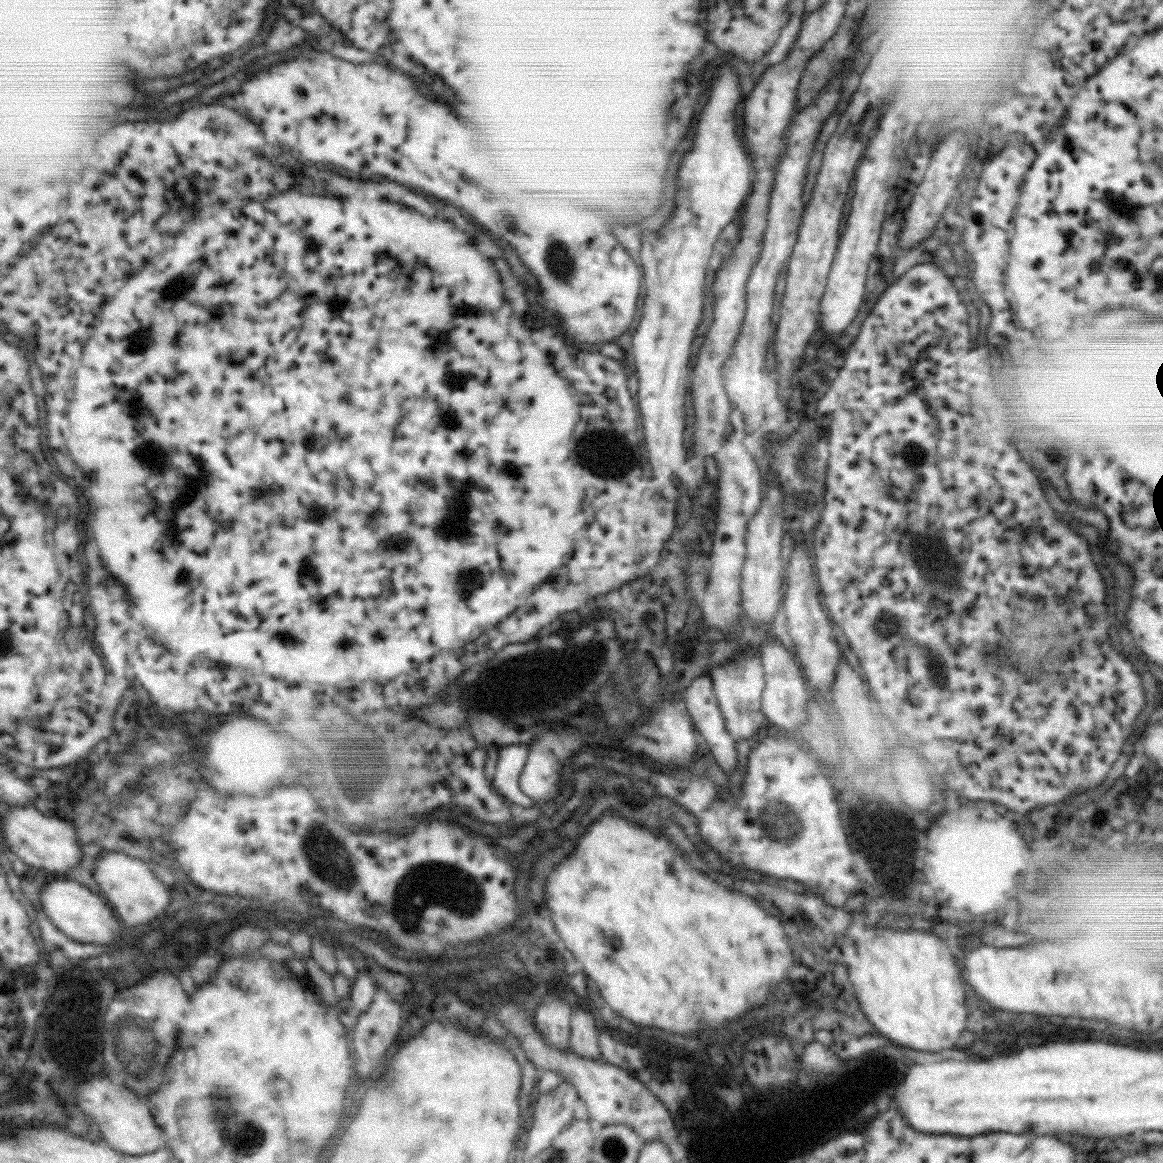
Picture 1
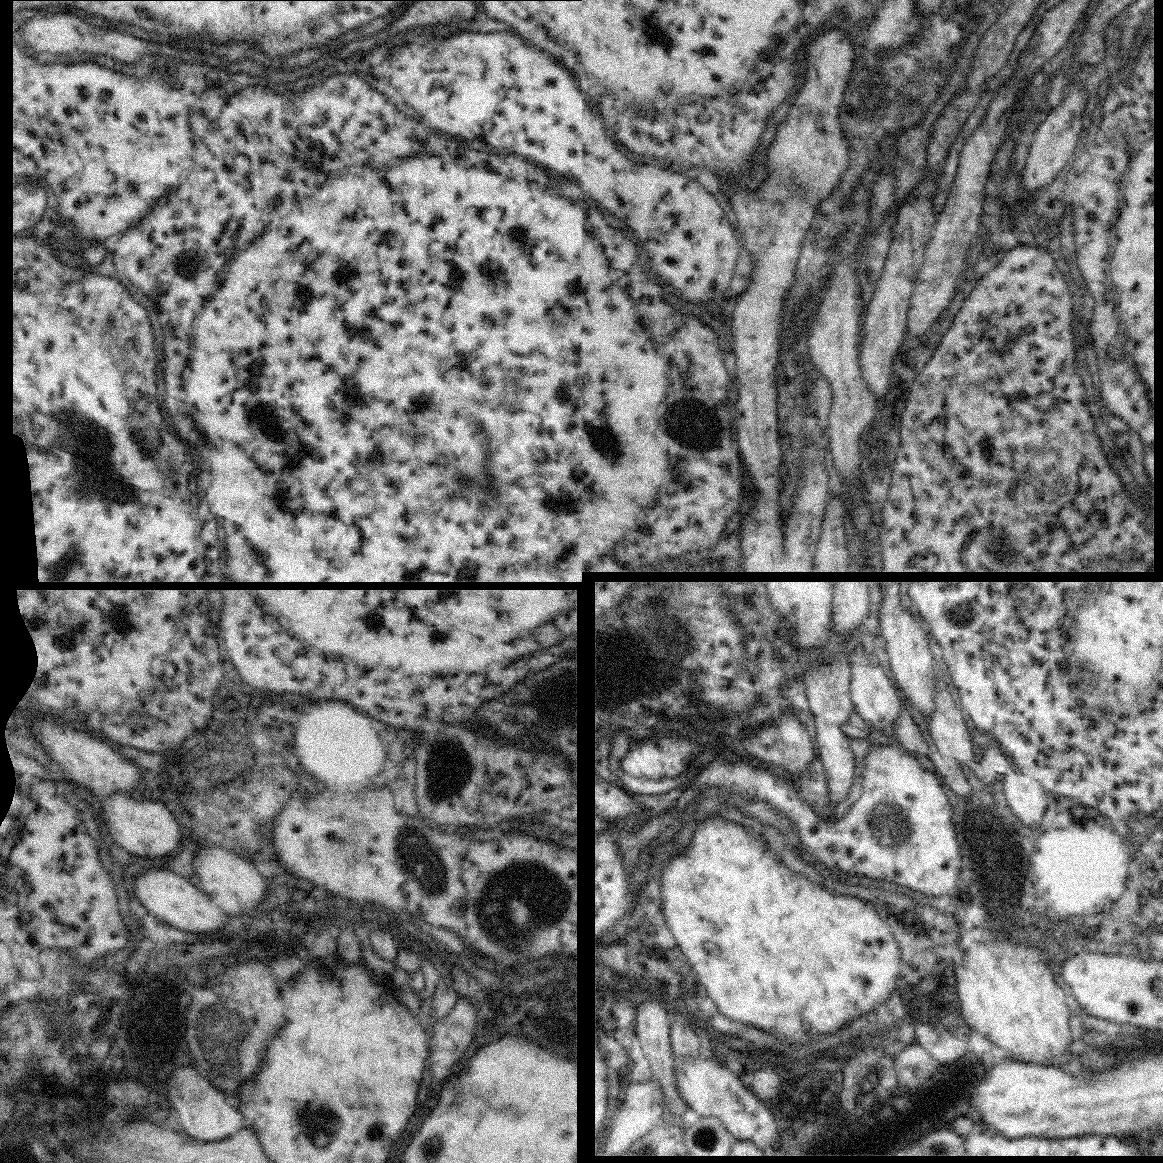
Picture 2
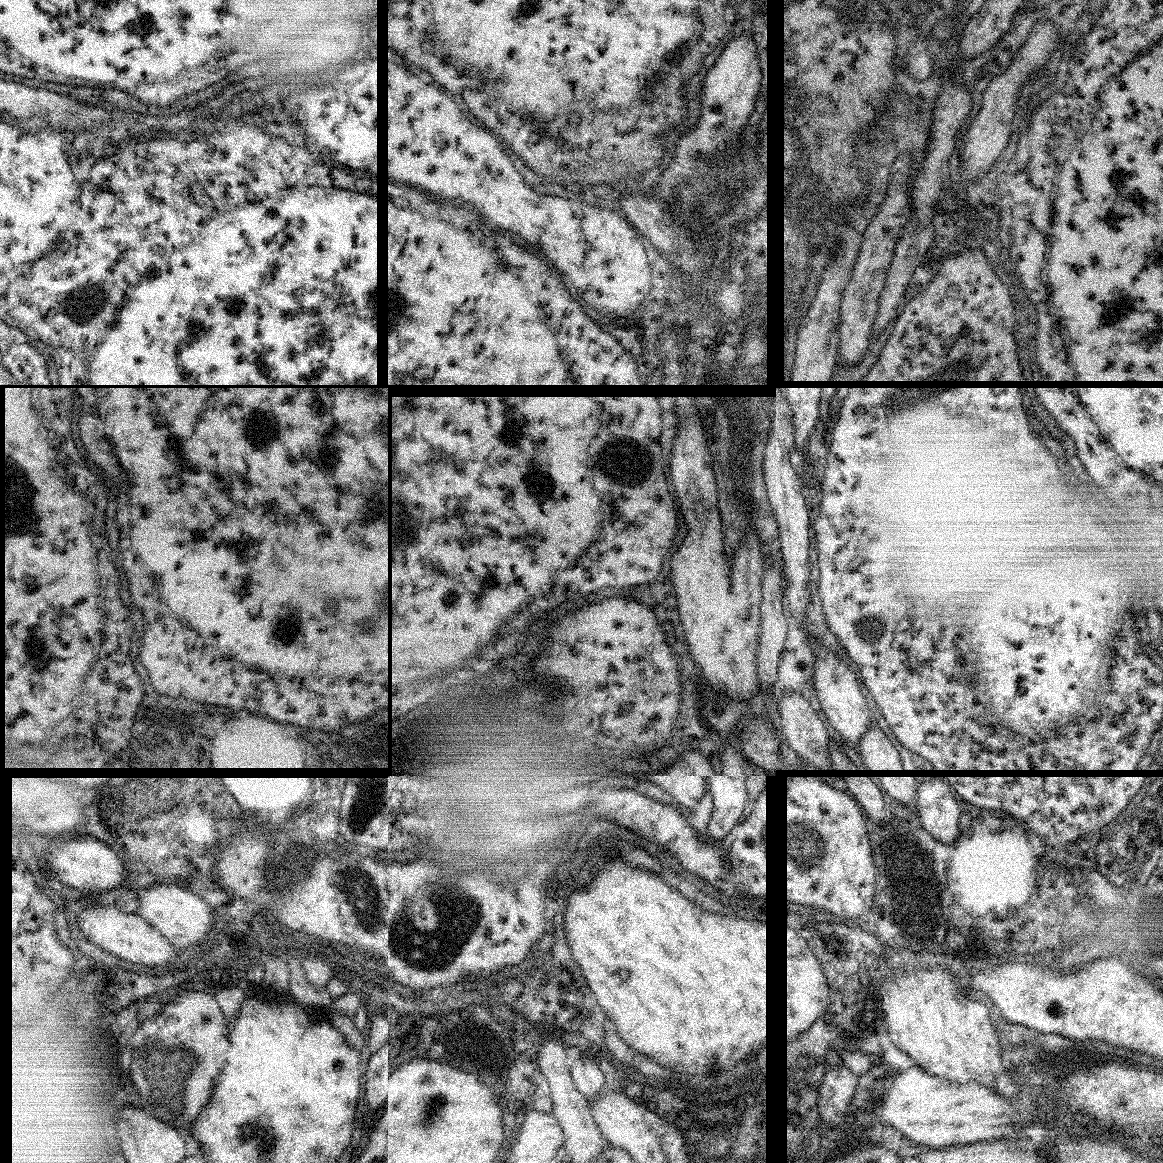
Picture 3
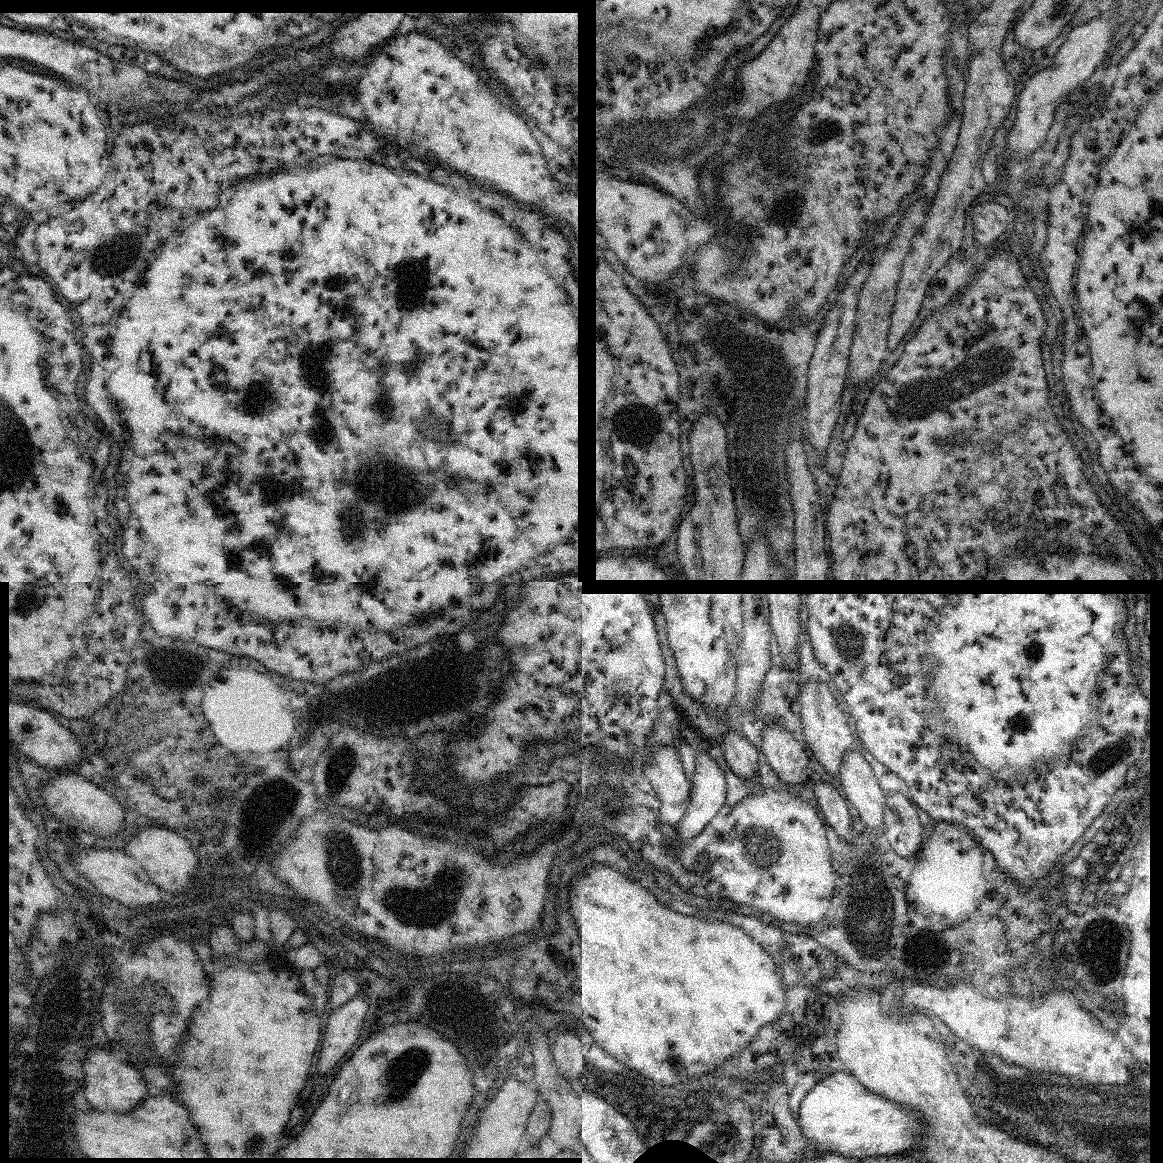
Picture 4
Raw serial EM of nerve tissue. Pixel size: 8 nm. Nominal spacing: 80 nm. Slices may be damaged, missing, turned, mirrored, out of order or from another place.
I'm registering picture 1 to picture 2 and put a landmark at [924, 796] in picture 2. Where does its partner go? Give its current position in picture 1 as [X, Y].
[818, 800]

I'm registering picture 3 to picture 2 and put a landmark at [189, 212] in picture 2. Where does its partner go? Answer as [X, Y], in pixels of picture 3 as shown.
[77, 253]

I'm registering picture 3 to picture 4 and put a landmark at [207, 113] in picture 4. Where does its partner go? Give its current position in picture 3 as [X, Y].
[172, 151]

